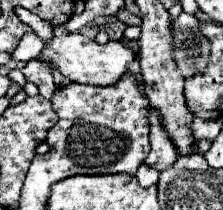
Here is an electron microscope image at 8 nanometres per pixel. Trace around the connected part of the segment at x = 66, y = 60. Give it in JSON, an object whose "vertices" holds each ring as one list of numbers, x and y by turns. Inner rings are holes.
{"vertices":[[54,27,52,33,54,33,52,41,48,41,44,45,44,49,40,51,40,55,36,59,46,61,52,69,60,71,72,83,112,85,126,73,128,63,132,63,132,59,134,59,134,53,126,45,122,45,120,41,108,41,106,45,100,45,86,35,64,33,62,27]]}

